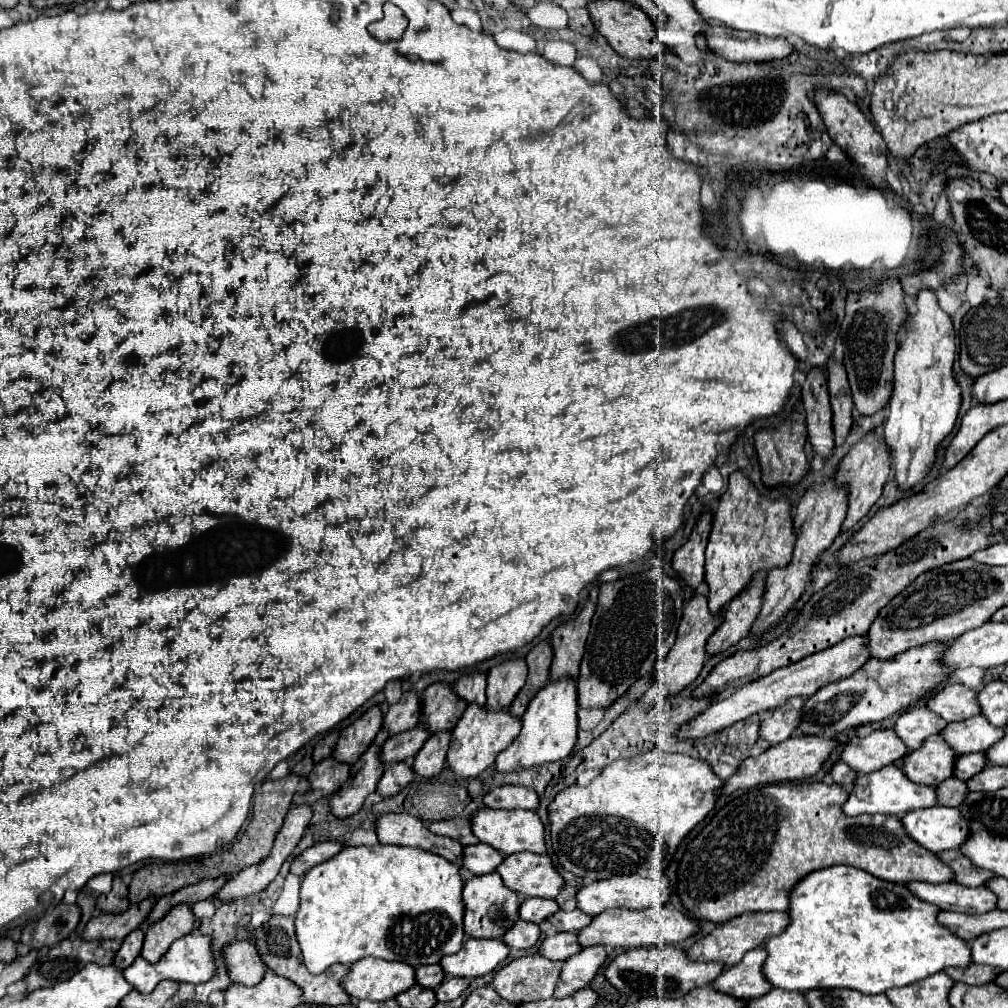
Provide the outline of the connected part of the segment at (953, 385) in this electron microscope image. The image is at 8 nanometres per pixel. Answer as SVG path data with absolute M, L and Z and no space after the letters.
M921 290L917 296L917 314L909 316L905 328L899 332L899 350L895 356L895 386L891 396L891 414L885 424L885 444L891 452L893 480L899 490L911 490L923 482L937 458L937 450L951 434L961 408L961 388L953 376L955 362L955 330L951 318L939 308L933 290Z

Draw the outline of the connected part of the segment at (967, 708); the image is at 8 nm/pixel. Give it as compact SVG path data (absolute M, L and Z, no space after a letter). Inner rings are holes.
M963 684L945 686L939 694L929 698L927 706L947 722L961 722L981 714L981 708L977 704L977 690L971 690Z

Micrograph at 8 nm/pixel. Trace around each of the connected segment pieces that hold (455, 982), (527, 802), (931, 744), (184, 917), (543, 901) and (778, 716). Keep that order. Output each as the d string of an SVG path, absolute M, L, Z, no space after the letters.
M447 976L447 978L443 980L443 984L435 990L435 994L437 994L437 1000L439 1000L439 1002L451 1002L451 1000L459 998L467 988L469 988L469 980Z
M501 786L493 788L485 796L485 806L495 810L511 810L511 808L525 808L525 810L537 810L539 808L539 796L535 790L529 790L525 786Z
M937 734L929 736L919 750L909 752L903 758L903 772L917 784L937 786L953 776L957 752Z
M179 904L165 918L161 918L159 922L155 922L147 928L141 956L147 962L155 964L161 960L161 956L169 950L169 946L177 938L187 936L189 932L193 932L197 928L199 928L199 918L195 918L195 914L191 912L191 906Z
M527 898L521 904L521 920L525 922L533 922L533 924L541 924L545 922L549 916L553 916L553 912L559 910L559 904L555 900L547 900L547 898Z
M793 698L789 706L773 710L761 722L759 736L771 744L779 744L779 742L791 738L801 720L801 708L803 708L803 700Z

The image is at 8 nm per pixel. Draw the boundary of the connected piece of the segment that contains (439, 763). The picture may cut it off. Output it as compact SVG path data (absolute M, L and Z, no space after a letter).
M439 732L429 736L429 740L423 744L423 748L417 752L413 760L413 772L421 778L433 778L437 776L445 766L445 756L449 748L449 732Z

